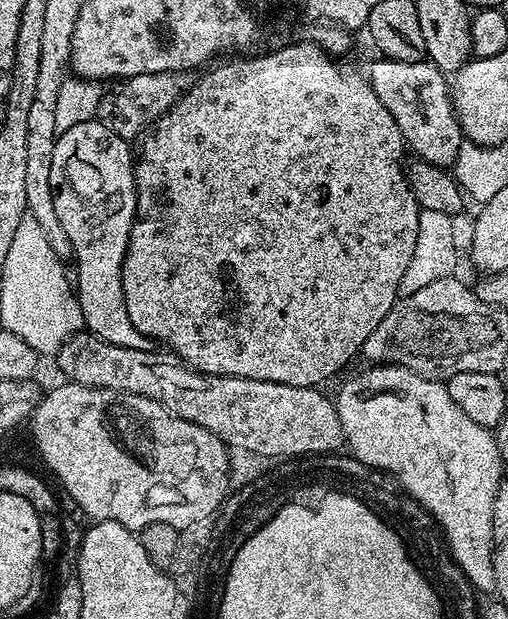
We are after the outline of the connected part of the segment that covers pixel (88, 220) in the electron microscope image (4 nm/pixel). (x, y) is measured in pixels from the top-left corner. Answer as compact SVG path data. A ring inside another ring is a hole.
M94 119L84 121L75 127L71 127L66 133L60 134L53 148L51 155L51 191L53 192L53 202L55 203L55 215L59 215L59 223L63 226L63 231L67 231L67 239L71 239L71 247L73 248L73 257L77 261L77 277L75 273L75 292L77 302L81 304L81 319L84 328L93 336L111 343L115 347L131 347L135 351L154 351L155 342L150 337L144 337L131 323L131 315L127 315L127 307L125 300L121 294L121 259L125 255L125 248L129 245L129 229L133 226L137 216L137 174L135 172L134 154L129 154L131 148L130 142L124 141L119 135L115 135L115 131L107 131L107 127L103 127L101 122Z

